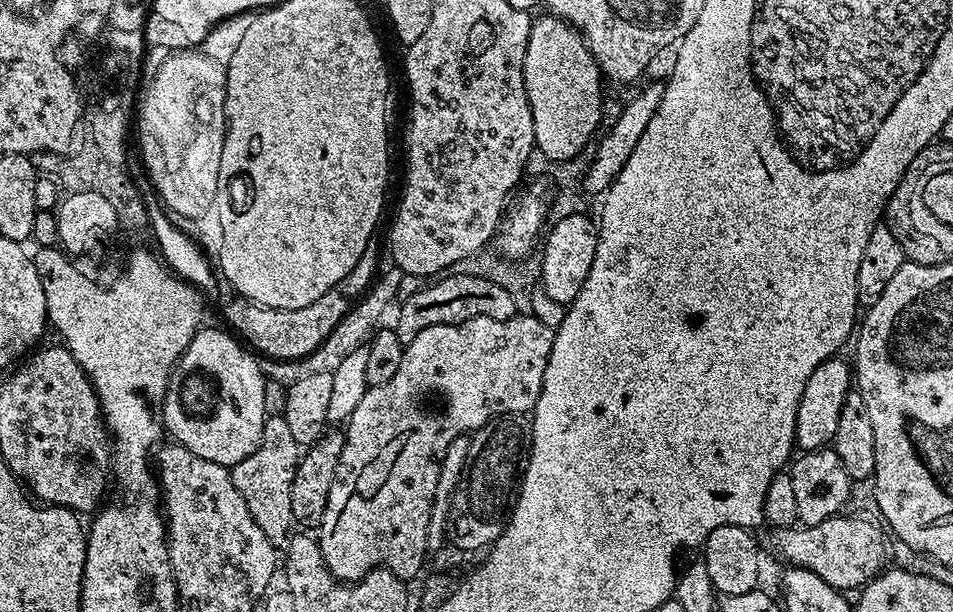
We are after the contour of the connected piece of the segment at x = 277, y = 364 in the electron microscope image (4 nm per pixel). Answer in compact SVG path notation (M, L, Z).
M392 266L389 269L389 272L381 271L372 287L349 307L348 313L342 318L342 322L338 322L338 326L334 326L334 330L330 330L330 334L326 338L326 342L322 342L322 346L318 346L313 352L297 360L261 359L260 368L265 377L274 382L289 385L298 382L298 378L307 378L310 374L332 374L334 370L338 370L339 364L353 350L365 347L368 341L372 339L373 332L377 331L378 325L381 323L379 320L383 318L384 311L391 306L392 299L399 294L400 283L405 283L406 280L404 273L399 268Z

